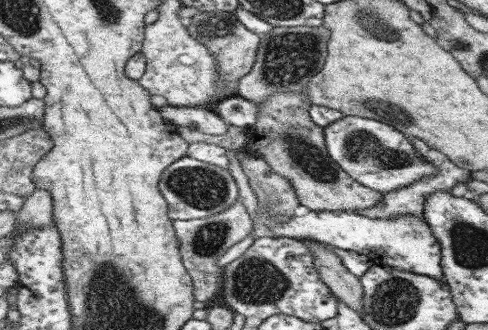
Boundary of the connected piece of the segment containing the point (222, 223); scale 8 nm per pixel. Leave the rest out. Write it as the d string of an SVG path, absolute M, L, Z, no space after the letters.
M242 198L235 201L229 208L206 216L205 218L191 220L173 220L172 225L179 241L179 250L183 267L190 274L193 280L194 300L206 303L215 298L223 288L223 268L217 266L218 260L238 242L254 230L253 221L242 203Z

